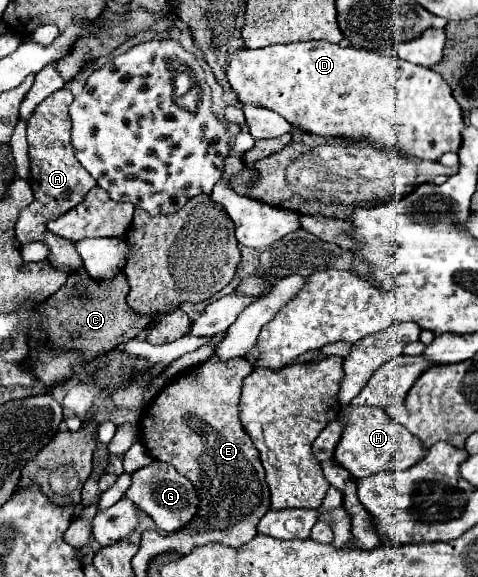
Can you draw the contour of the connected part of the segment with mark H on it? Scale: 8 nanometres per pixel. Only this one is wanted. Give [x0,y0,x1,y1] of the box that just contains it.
[334,406,426,478]

